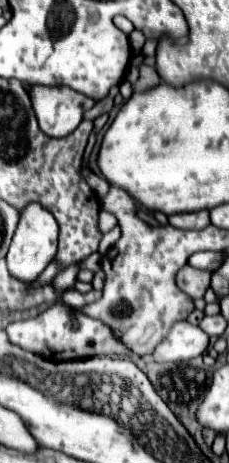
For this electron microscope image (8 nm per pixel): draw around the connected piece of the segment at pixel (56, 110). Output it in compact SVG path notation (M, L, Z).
M34 85L28 89L30 91L30 99L34 103L34 113L38 119L38 127L42 133L50 135L50 137L66 137L70 135L78 123L82 121L84 111L88 111L94 101L70 87L46 87L46 85Z

